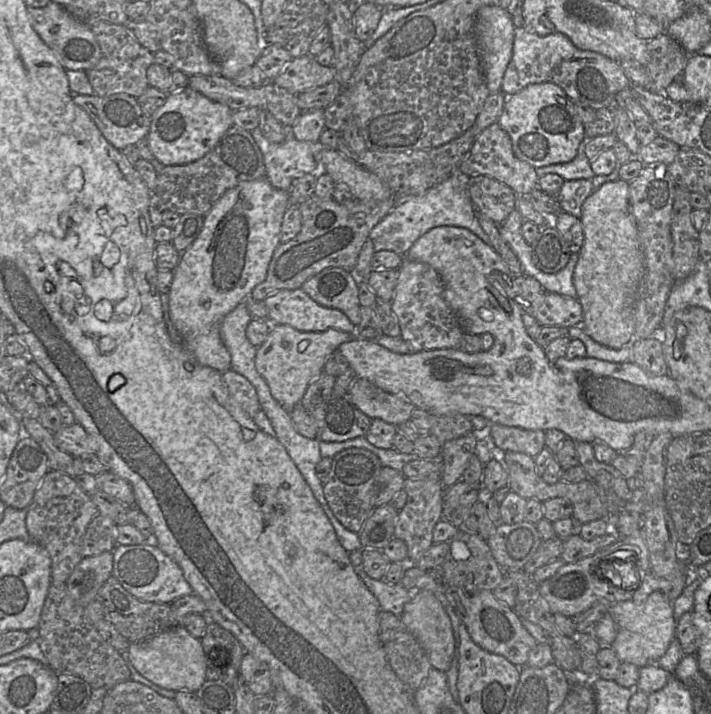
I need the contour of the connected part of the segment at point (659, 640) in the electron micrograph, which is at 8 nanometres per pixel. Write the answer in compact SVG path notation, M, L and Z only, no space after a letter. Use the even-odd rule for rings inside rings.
M654 591L639 603L633 600L609 603L608 612L617 625L617 635L610 647L621 662L628 662L639 668L655 664L674 638L677 622L673 616L673 601L660 591Z

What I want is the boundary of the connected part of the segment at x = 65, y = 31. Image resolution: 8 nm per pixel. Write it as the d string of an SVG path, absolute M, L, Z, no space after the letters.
M54 1L42 8L27 7L27 10L34 30L66 70L88 70L97 65L101 59L101 49L89 26L77 20Z

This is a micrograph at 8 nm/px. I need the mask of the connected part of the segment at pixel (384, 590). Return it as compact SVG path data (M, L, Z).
M361 565L354 567L357 575L378 600L380 609L401 616L404 606L413 597L413 591L384 579L373 579L367 575Z

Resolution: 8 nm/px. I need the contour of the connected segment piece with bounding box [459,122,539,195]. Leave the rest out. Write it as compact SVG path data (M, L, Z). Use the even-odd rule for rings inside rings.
M496 122L487 127L475 140L472 148L459 165L459 172L466 176L484 175L508 186L517 195L529 195L538 187L535 168L518 159L508 133Z

